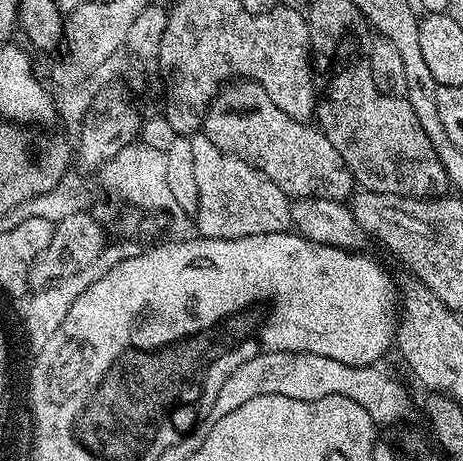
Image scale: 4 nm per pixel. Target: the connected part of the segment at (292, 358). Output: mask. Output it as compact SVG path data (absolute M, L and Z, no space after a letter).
M277 351L267 355L252 357L252 361L244 361L228 381L220 389L220 397L216 397L209 411L205 412L207 424L220 421L224 413L232 413L232 409L240 409L244 401L252 401L252 397L279 395L280 397L296 397L296 401L320 401L321 399L347 399L356 401L360 409L364 409L374 418L375 424L383 425L390 415L402 415L406 411L406 391L398 383L393 383L377 366L357 367L344 365L344 361L332 361L332 357L320 357L307 351Z

